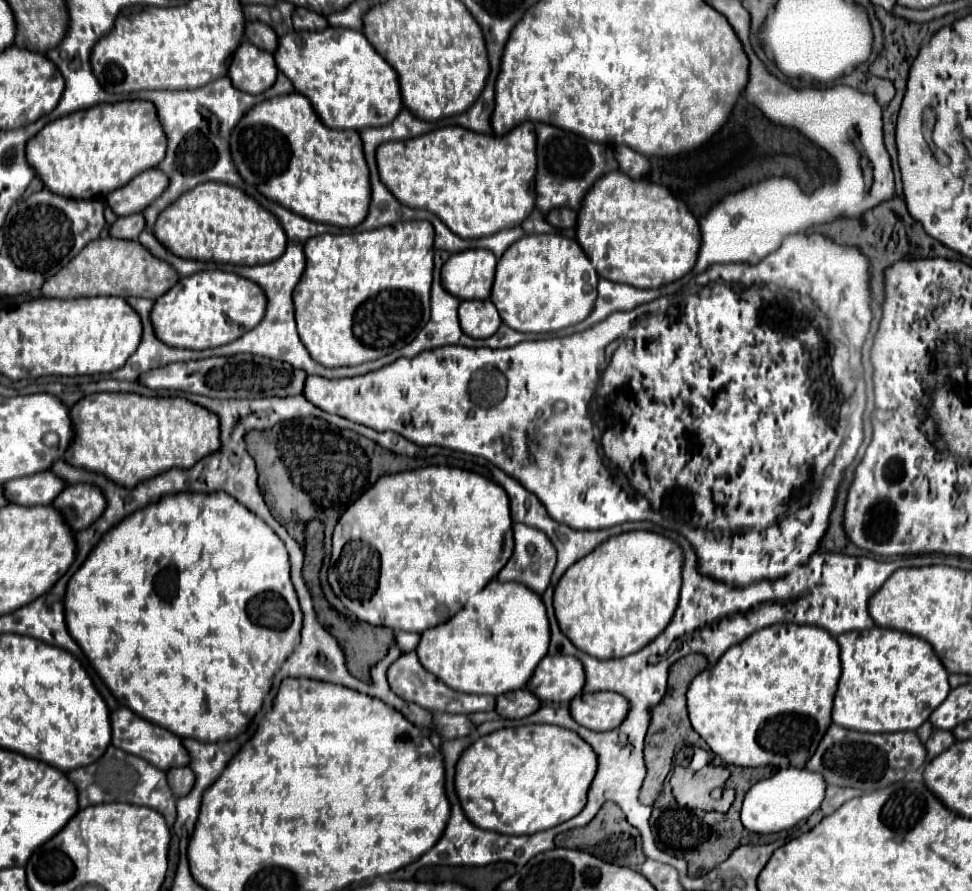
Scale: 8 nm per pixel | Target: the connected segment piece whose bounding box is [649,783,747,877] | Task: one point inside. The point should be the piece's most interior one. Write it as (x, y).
(704, 840)

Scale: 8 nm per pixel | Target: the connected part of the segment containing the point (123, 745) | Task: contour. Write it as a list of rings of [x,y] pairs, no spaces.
[[[119,707],[115,711],[111,711],[109,715],[109,721],[111,721],[111,745],[131,753],[131,755],[137,755],[149,763],[153,763],[157,769],[161,771],[167,771],[169,767],[173,765],[187,765],[189,759],[187,759],[187,751],[183,751],[183,745],[181,745],[181,739],[177,735],[173,735],[171,731],[159,727],[159,725],[153,725],[151,721],[135,715],[131,709],[127,707]]]

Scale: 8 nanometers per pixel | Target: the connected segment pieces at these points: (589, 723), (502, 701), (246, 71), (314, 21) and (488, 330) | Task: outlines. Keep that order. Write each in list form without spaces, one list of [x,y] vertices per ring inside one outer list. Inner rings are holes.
[[[611,691],[581,693],[569,701],[569,711],[583,727],[591,731],[609,731],[623,721],[623,715],[627,715],[627,699]]]
[[[517,689],[495,697],[495,711],[505,719],[521,719],[539,709],[539,699],[535,695],[527,695],[527,691]]]
[[[241,41],[229,63],[229,79],[239,91],[263,93],[277,79],[277,67],[271,53],[255,47],[249,41]]]
[[[295,7],[293,11],[293,27],[297,31],[307,29],[307,31],[321,31],[327,27],[327,19],[315,11],[303,9],[303,7]]]
[[[485,299],[485,301],[461,301],[459,303],[459,325],[463,329],[463,333],[467,333],[473,339],[483,339],[483,337],[491,337],[499,325],[499,313],[495,311],[495,305]]]

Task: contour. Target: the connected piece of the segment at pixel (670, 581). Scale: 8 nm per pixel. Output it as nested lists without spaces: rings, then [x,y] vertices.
[[[629,531],[603,541],[589,555],[579,559],[579,563],[573,563],[559,579],[553,593],[559,629],[577,649],[597,659],[615,659],[643,649],[651,639],[655,639],[655,635],[659,635],[659,631],[663,631],[663,627],[667,627],[675,613],[681,587],[679,567],[683,567],[683,551],[679,551],[675,541],[663,535],[651,531]]]

